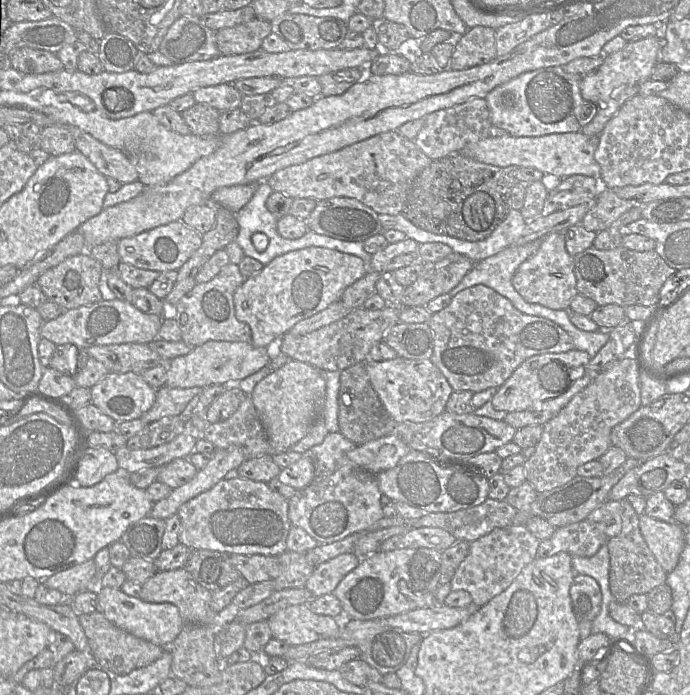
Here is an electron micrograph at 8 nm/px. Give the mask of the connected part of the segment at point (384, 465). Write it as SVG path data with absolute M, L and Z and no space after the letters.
M396 434L356 445L348 457L361 468L378 475L394 468L399 460L412 449Z

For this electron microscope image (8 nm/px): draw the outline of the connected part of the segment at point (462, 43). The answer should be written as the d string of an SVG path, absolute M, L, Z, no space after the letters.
M486 26L468 28L454 46L450 69L464 70L497 57L495 30Z

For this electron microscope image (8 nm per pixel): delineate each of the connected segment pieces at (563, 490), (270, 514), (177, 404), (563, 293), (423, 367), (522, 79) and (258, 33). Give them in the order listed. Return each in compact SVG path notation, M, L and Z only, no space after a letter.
M628 458L617 470L602 477L575 476L566 484L547 492L538 493L536 500L527 508L517 510L512 525L525 525L531 517L538 516L545 519L555 528L561 528L576 522L587 520L589 514L609 499L611 489L632 468L641 462Z
M240 476L233 479L224 478L178 509L177 515L181 522L179 542L191 550L280 555L287 551L286 541L292 525L288 518L288 501L264 482Z
M162 386L156 390L153 406L140 418L147 425L167 416L177 416L194 396L200 395L202 387L170 388Z
M552 233L542 239L538 250L518 267L512 277L512 285L529 303L554 310L569 310L570 303L578 291L573 257L566 250L562 233Z
M397 356L391 360L368 361L366 369L379 399L397 423L426 422L446 411L453 389L431 359L414 360Z
M553 66L524 72L495 87L485 97L492 125L516 137L581 131L597 111L596 105L581 95L581 78L567 73L561 66Z
M254 17L249 22L216 31L216 46L221 55L254 52L271 33L269 21Z

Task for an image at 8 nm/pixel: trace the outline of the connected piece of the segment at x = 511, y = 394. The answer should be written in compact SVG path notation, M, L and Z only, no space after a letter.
M577 349L532 356L496 389L491 403L496 410L548 412L554 416L593 380L590 359L587 352Z

